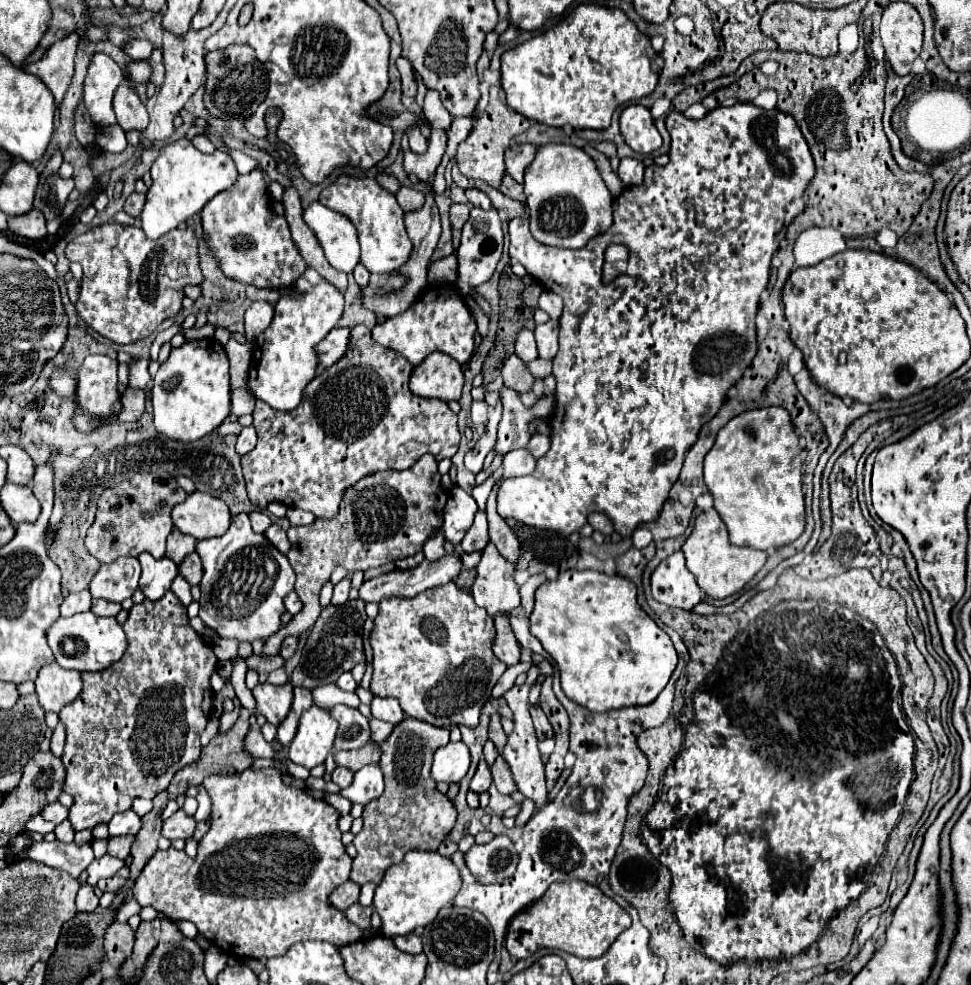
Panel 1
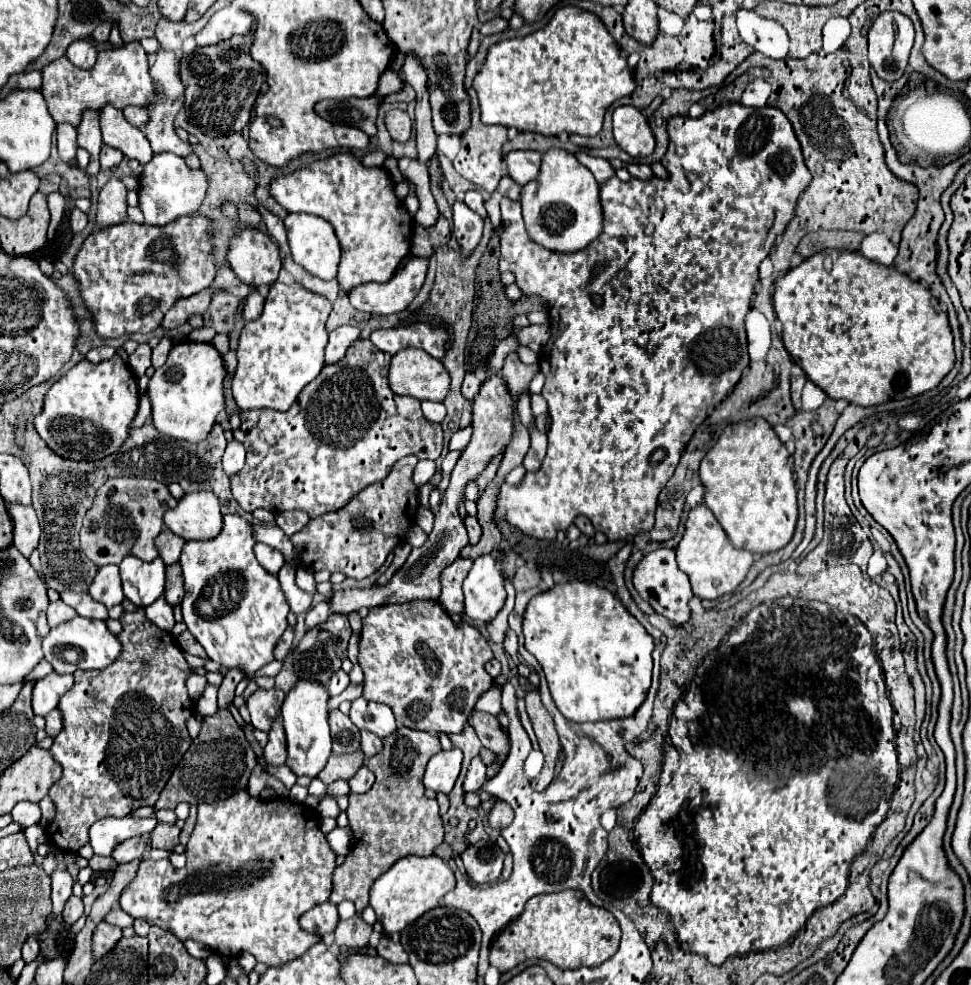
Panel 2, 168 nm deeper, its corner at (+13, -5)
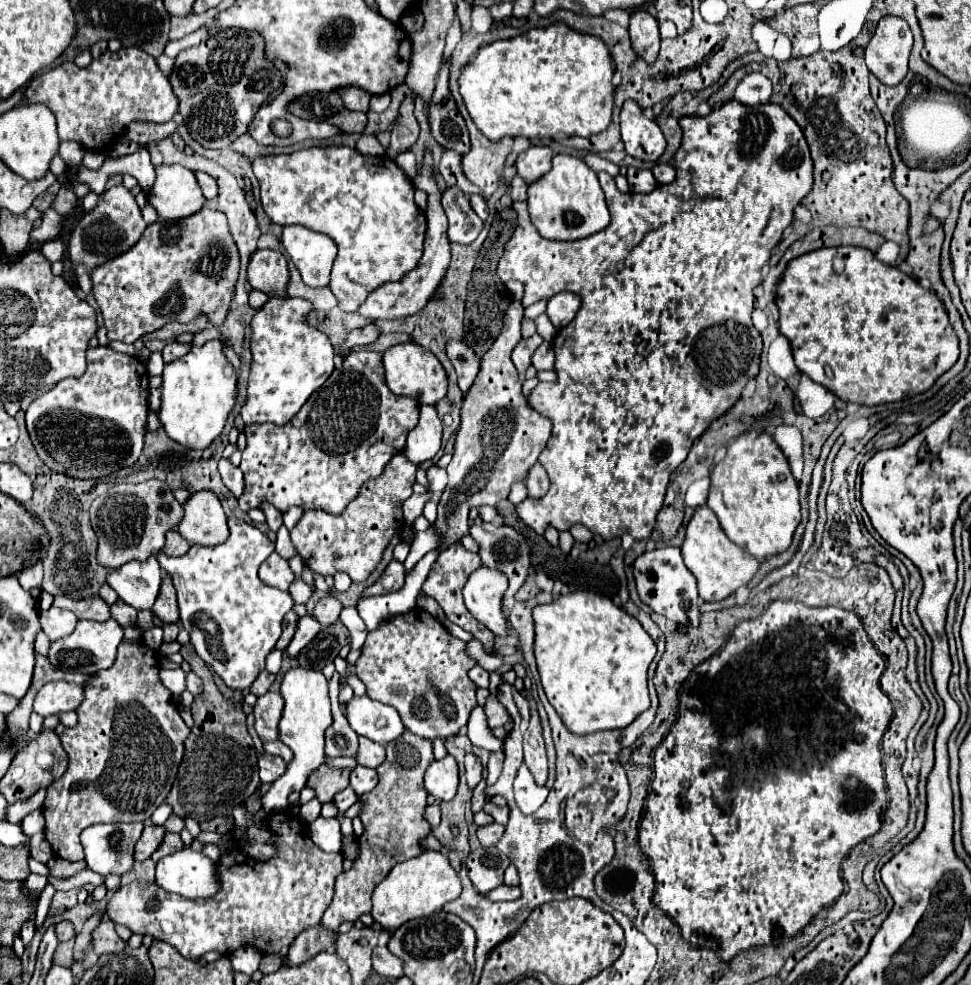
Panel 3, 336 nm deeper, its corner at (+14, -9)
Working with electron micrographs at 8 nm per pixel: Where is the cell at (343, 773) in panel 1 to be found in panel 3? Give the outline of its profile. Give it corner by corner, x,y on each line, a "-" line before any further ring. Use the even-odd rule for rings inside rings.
345,788
343,792
339,792
337,796
335,796
335,806
339,808
339,812
345,812
347,808
351,808
355,802
359,800
359,796
353,792
353,788

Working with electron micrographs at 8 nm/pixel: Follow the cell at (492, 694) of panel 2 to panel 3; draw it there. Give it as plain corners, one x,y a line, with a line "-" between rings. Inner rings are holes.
477,706
471,712
471,718
467,722
467,736
479,748
485,748
485,750
501,750
503,748
503,742
497,740
491,734
491,728
487,724
487,716
485,716
485,712
483,712
481,706

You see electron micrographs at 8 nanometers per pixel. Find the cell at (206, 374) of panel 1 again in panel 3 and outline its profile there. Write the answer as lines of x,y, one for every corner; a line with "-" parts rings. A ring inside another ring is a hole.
211,340
203,346
191,346
185,356
171,362
163,370
163,386
161,386
161,410
159,420
167,436
179,442
185,448
207,448
223,430
229,412
237,404
237,372
227,362
223,354
223,344
219,340

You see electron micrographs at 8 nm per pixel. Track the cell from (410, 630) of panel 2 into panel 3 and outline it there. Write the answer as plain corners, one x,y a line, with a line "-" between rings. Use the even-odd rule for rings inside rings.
413,608
411,612
395,616
383,622
381,628
369,632
363,646
363,656
355,664
355,674
367,686
369,698
385,702
399,712
409,732
421,738
445,740
449,736
455,736
467,724
471,710
477,706
477,700
475,700
477,686
467,676
469,668
473,666
475,666
475,660
471,660
465,654
465,642
453,638
443,628
443,624
437,622
437,618
429,616
429,612
421,608

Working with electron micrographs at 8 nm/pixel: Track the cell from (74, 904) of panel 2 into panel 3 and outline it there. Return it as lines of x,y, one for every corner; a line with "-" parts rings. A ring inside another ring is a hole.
57,922
57,924
55,924
55,934
57,934
57,940
59,940
59,942
71,940
71,938
75,936
73,924
71,924
71,922

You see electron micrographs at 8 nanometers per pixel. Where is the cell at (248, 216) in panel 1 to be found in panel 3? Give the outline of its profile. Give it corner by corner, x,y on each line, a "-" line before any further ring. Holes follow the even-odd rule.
257,250
249,260
249,284
267,296
287,296
289,268
279,250

